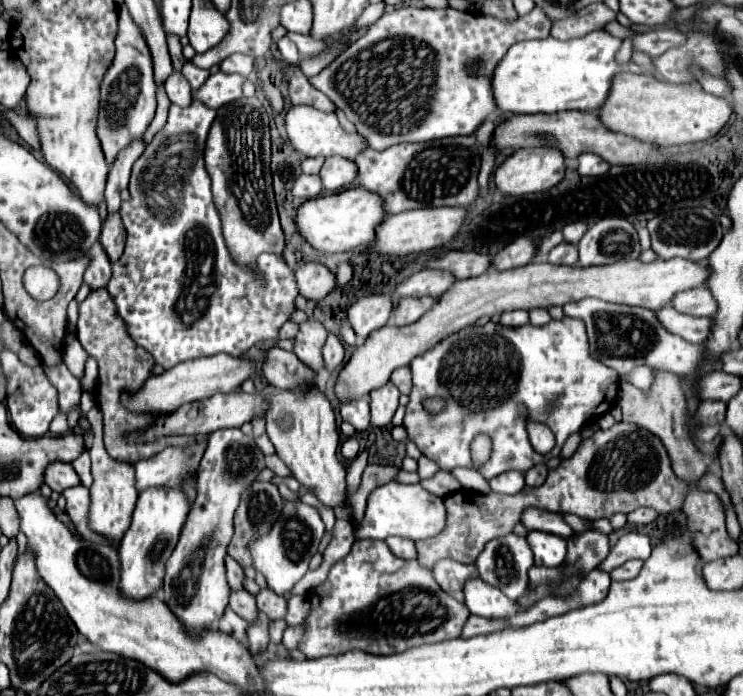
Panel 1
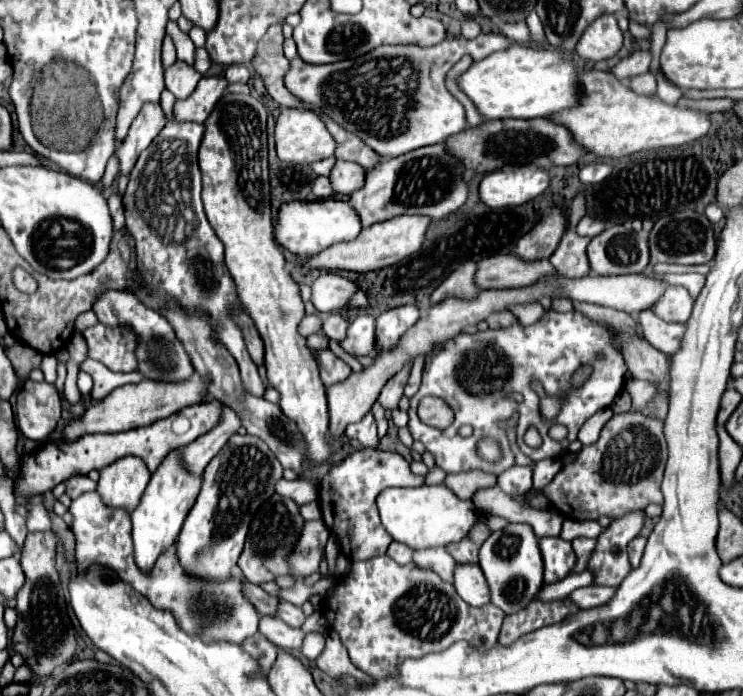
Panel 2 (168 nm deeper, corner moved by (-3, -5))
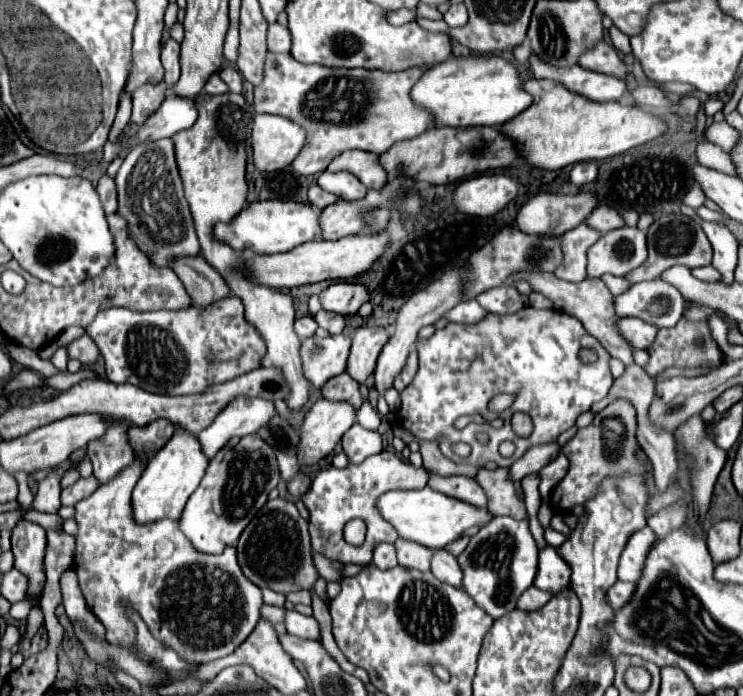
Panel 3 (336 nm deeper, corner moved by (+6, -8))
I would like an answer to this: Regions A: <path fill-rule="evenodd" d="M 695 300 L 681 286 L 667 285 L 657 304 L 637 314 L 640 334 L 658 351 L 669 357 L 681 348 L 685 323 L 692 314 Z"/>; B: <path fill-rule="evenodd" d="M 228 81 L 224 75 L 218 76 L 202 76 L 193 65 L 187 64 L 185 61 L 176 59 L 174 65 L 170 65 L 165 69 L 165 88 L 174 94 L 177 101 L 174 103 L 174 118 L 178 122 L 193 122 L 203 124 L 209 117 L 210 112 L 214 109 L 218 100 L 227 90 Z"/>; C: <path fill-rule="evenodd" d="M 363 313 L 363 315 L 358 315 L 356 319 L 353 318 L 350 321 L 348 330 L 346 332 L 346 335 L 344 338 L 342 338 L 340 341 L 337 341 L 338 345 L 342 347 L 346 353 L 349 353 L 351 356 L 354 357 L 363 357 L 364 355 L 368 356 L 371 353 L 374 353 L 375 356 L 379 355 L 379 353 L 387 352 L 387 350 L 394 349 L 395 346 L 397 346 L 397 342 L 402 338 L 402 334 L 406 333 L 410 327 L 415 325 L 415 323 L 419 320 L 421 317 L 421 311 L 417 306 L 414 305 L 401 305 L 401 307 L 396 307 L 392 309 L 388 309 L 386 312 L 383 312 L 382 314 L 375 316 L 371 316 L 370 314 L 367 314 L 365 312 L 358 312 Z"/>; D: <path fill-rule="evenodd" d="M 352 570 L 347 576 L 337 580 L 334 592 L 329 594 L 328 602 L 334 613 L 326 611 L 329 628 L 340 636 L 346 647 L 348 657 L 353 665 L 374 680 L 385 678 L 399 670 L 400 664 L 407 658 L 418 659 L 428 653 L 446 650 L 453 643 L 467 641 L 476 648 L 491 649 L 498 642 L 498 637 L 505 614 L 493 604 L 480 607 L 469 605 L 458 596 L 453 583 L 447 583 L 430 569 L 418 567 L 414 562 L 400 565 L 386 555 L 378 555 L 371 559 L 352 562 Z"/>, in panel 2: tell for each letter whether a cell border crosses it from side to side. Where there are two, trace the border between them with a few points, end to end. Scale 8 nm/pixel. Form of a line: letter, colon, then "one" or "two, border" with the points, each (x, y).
A: two, border (650, 311), (666, 321), (684, 324)
B: two, border (202, 76), (190, 94), (185, 98), (177, 100)
C: two, border (376, 317), (374, 319), (373, 352)
D: one

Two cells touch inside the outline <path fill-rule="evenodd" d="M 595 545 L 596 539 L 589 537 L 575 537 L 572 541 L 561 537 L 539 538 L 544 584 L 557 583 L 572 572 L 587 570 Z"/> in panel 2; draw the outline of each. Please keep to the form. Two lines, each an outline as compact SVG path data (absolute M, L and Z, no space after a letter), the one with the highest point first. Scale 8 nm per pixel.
M561 537L539 538L539 549L543 560L544 584L557 583L573 572L577 556L571 541Z
M575 537L575 539L571 541L571 545L577 556L577 562L573 572L580 573L587 570L587 562L589 561L590 554L594 552L596 539L589 537Z

